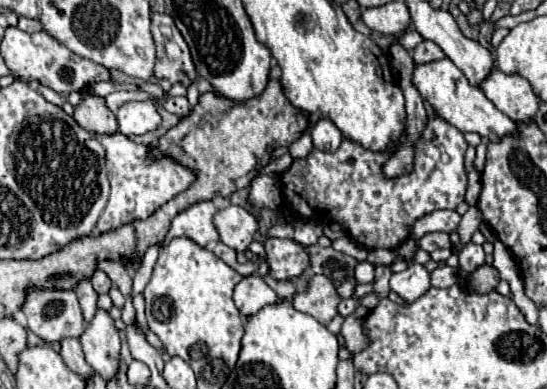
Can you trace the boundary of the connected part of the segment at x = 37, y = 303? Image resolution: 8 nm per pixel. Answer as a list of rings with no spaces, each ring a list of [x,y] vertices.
[[[31,290],[23,306],[23,314],[27,316],[29,330],[47,344],[61,342],[63,338],[79,338],[85,330],[83,314],[73,290]]]

